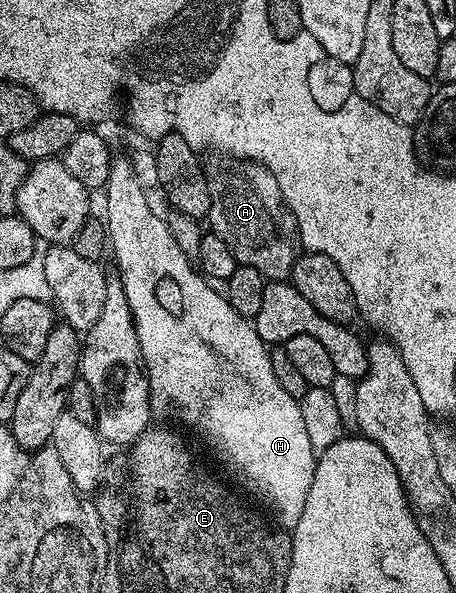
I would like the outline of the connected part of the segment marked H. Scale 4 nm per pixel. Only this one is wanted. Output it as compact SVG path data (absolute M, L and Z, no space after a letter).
M113 156L110 179L103 187L102 196L108 208L106 228L110 257L116 260L116 269L120 272L118 280L126 291L138 347L142 347L151 412L153 409L160 417L173 417L205 433L212 440L217 455L236 476L237 483L261 497L285 525L281 525L285 530L295 529L298 519L302 519L302 507L306 507L306 495L310 495L310 483L314 483L318 455L310 447L310 435L306 435L306 419L302 419L299 400L286 395L274 376L269 346L258 335L255 324L238 315L238 311L230 307L227 296L221 290L219 293L216 290L219 288L198 271L189 254L178 247L174 235L170 235L167 220L152 213L149 194L142 183L138 183L127 156Z

